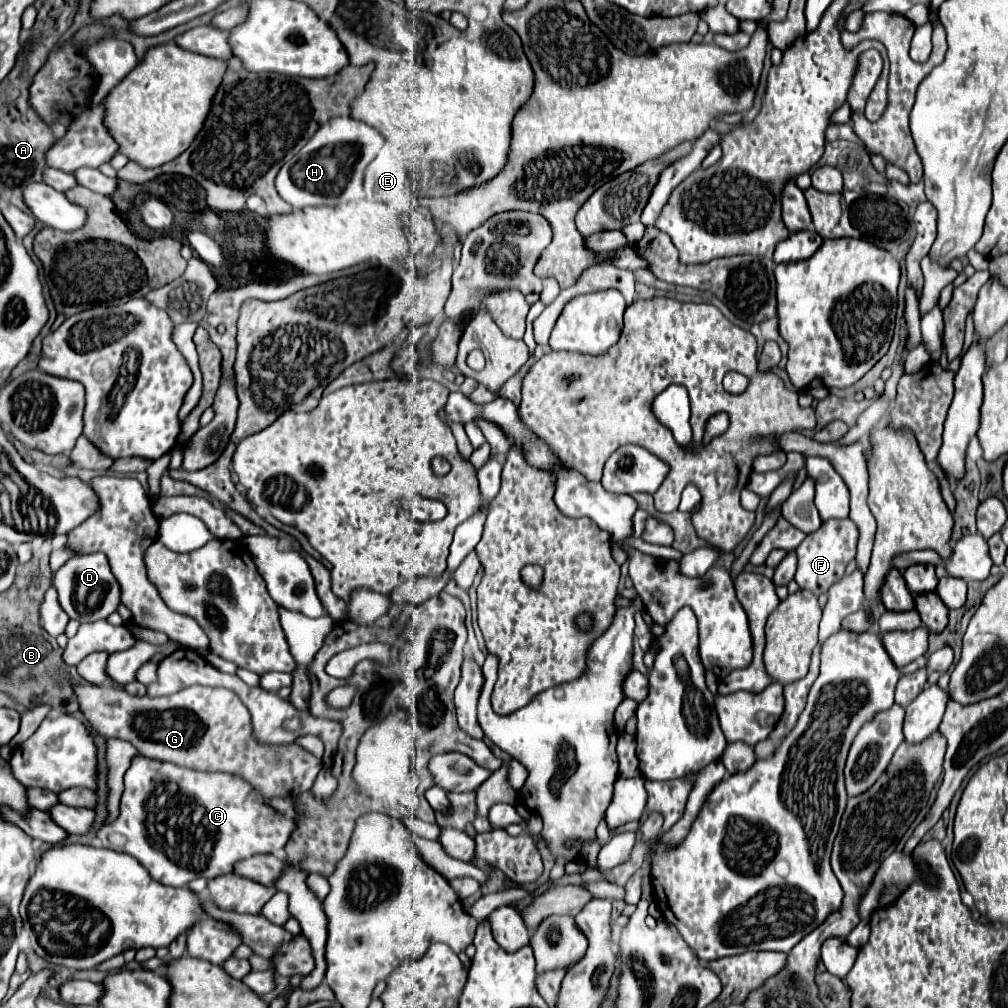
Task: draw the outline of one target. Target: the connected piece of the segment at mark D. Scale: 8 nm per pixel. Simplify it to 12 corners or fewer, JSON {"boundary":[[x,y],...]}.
{"boundary":[[107,555],[71,557],[53,577],[71,619],[107,619],[119,605]]}

